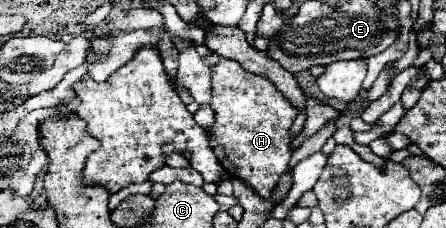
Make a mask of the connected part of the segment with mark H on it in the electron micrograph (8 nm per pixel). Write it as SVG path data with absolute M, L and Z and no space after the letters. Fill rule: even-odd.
M221 57L219 63L211 67L211 81L211 109L215 111L215 123L207 133L209 145L231 177L245 181L259 197L269 199L279 185L281 175L291 171L291 125L299 109L289 105L289 99L265 75L249 73L241 69L237 61Z

